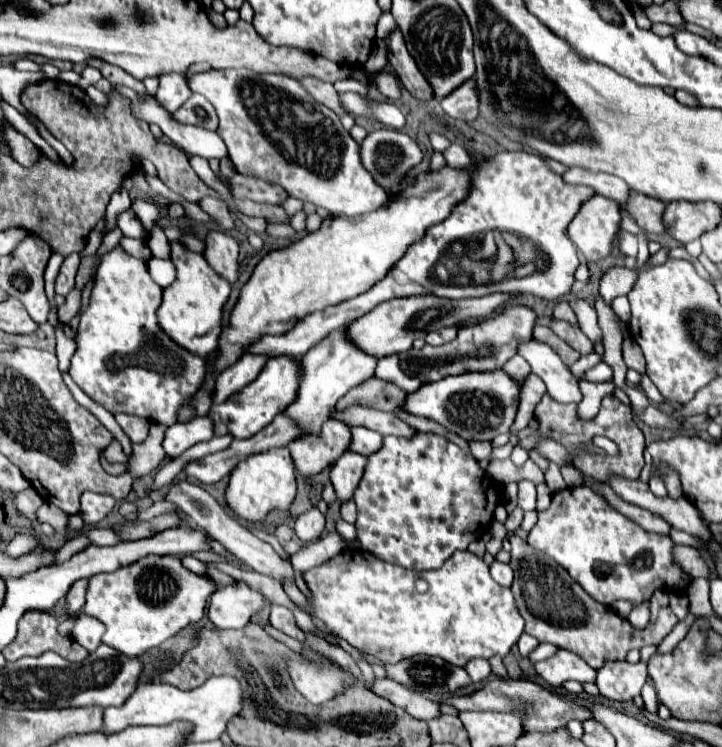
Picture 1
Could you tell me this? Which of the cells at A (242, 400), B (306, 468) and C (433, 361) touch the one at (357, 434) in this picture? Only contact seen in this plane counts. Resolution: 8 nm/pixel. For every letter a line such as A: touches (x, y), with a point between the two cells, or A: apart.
A: apart
B: touches (349, 439)
C: apart

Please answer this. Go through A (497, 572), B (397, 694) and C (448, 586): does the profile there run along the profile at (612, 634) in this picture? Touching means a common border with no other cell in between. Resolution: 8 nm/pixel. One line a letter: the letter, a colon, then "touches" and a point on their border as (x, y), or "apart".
A: touches (513, 574)
B: apart
C: touches (518, 608)

